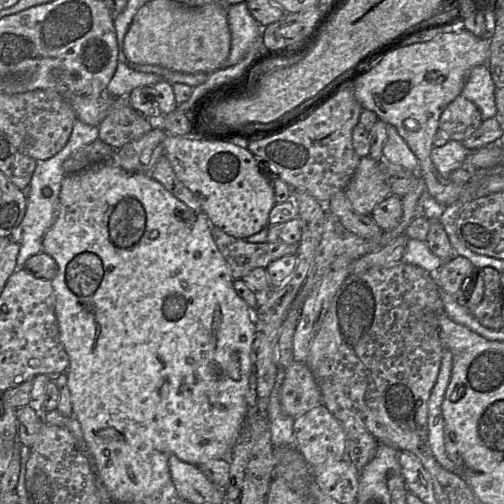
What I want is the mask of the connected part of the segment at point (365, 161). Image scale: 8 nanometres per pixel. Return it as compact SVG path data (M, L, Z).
M370 156L360 158L353 176L345 187L345 195L356 213L371 215L375 206L391 195L379 163Z

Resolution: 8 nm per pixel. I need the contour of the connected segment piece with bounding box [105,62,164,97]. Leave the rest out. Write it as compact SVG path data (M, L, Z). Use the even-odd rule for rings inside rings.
M118 62L115 72L107 84L105 91L114 97L127 97L137 87L148 87L164 80L160 75L144 73L130 69Z

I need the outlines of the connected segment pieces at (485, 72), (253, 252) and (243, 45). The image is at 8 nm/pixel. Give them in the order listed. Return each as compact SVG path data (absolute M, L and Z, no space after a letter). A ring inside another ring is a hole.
M479 65L470 71L461 95L477 106L484 121L497 115L495 89L489 69Z
M217 227L211 228L212 237L229 265L233 279L241 279L255 268L267 268L270 263L286 255L296 255L298 245L286 244L283 242L254 243L247 242L246 239L231 236Z
M246 2L228 5L226 14L231 33L231 45L229 56L222 68L237 64L258 36L262 36L262 28L264 28L251 15Z

